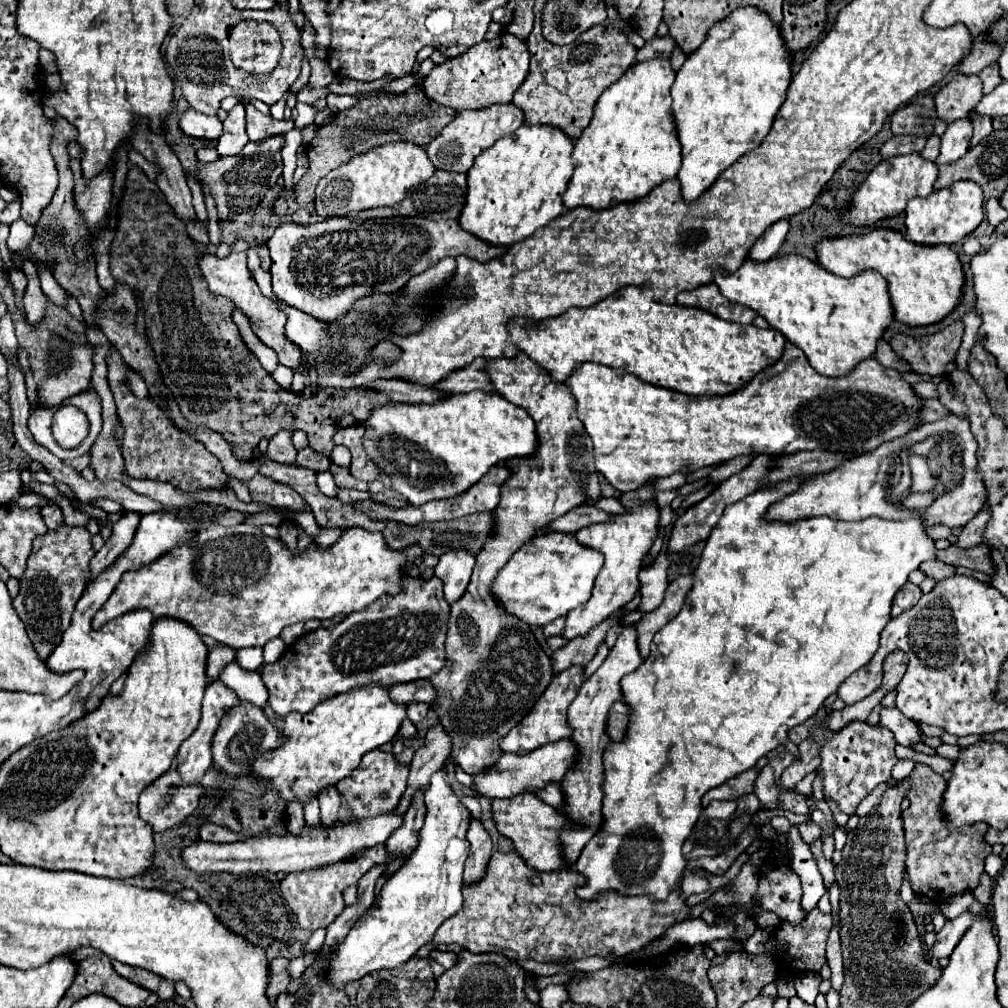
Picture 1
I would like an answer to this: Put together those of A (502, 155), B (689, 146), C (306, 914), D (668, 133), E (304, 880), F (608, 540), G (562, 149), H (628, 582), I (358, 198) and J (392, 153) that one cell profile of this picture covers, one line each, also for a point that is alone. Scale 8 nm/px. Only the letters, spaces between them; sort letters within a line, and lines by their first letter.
A G
B
C E
D
F H
I J

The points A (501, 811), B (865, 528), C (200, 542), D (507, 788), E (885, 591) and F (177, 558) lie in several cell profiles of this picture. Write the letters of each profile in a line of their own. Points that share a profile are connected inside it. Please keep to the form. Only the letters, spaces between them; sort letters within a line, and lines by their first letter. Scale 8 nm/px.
A
B E
C F
D

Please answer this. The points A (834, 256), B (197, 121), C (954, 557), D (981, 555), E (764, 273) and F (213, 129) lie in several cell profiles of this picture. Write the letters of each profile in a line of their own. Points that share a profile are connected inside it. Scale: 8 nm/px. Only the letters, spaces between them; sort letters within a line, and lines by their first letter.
A
B F
C D
E

